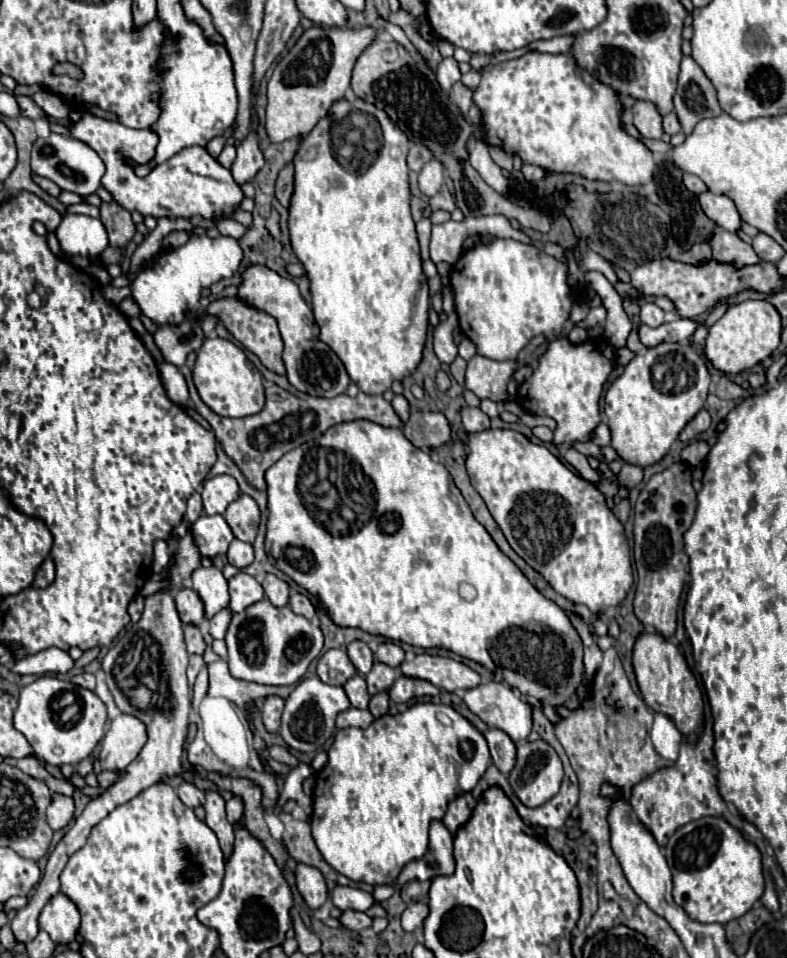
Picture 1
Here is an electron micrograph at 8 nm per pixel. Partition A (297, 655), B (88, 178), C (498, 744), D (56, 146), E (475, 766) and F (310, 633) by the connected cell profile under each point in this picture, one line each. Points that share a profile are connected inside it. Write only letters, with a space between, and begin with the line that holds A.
A F
B D
C
E

